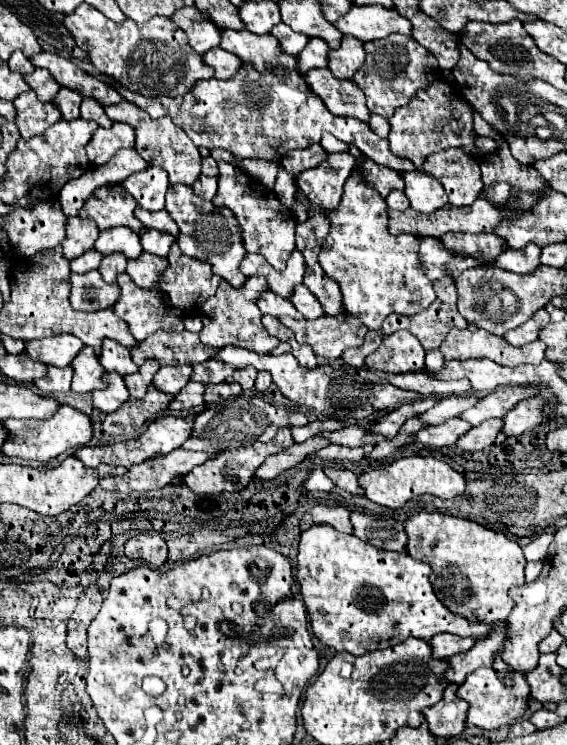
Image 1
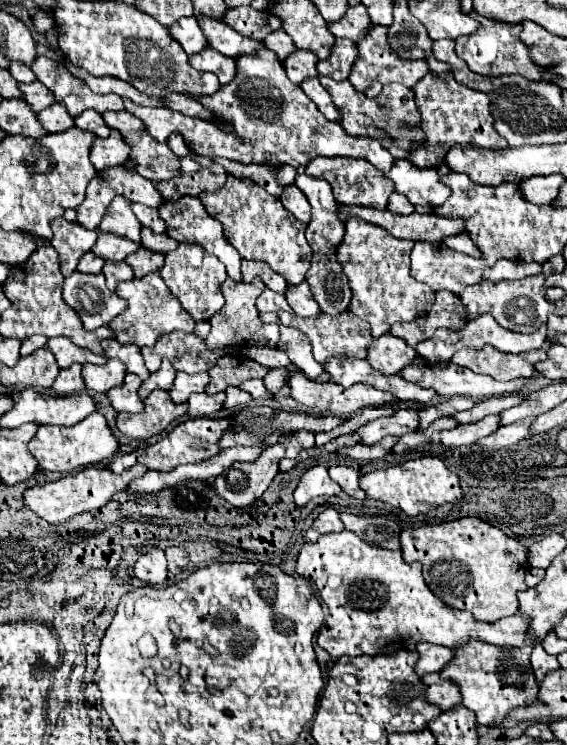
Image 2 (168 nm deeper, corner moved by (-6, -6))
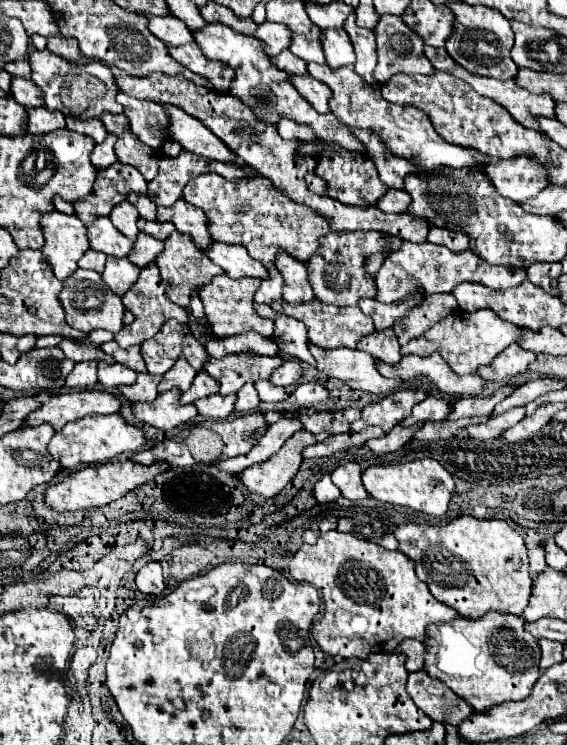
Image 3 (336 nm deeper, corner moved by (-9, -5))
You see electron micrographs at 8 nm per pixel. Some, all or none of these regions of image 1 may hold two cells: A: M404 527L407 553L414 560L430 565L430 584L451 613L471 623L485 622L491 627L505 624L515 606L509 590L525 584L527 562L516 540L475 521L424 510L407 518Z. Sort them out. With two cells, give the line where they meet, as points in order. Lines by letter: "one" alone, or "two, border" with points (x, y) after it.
A: one

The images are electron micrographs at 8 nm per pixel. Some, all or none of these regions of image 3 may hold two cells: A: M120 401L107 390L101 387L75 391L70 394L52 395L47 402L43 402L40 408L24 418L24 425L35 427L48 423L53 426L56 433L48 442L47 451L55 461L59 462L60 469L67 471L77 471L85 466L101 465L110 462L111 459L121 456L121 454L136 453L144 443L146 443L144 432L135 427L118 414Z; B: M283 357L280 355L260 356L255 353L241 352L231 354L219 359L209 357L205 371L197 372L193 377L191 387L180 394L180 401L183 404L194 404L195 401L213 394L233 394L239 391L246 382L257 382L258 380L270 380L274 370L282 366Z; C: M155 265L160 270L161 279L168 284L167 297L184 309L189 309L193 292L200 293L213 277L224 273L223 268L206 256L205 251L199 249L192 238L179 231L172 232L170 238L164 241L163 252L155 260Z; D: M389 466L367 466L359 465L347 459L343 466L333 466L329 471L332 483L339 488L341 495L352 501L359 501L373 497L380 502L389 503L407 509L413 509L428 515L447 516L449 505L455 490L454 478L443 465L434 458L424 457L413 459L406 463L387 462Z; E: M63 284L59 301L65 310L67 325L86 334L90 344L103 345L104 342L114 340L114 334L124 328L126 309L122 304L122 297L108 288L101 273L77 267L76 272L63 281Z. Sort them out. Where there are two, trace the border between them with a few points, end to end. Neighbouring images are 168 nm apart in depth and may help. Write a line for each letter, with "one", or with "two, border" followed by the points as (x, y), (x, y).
A: two, border (117, 413), (93, 414), (81, 419), (74, 419), (56, 431)
B: two, border (205, 371), (218, 383), (218, 393)
C: one
D: two, border (363, 467), (361, 471), (362, 485), (370, 496)
E: two, border (86, 335), (90, 331), (97, 329), (107, 330), (113, 335)

